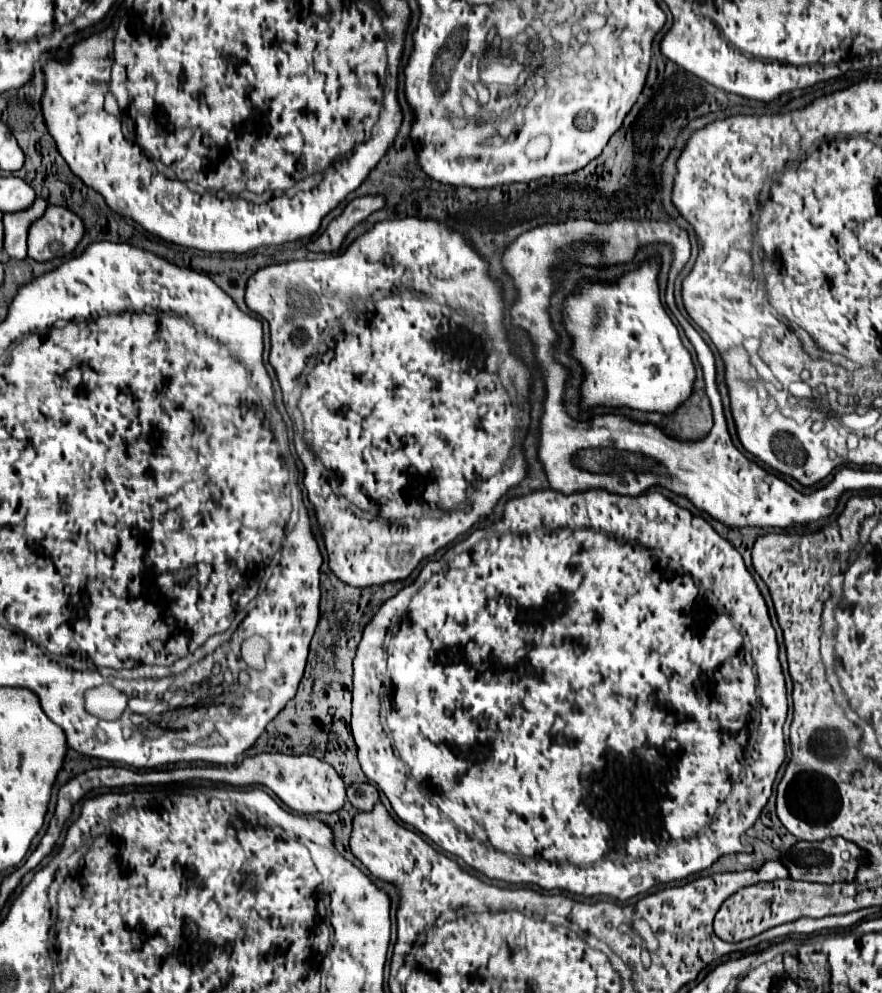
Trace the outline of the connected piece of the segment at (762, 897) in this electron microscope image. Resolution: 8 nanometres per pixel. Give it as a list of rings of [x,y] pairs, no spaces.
[[[777,879],[777,881],[761,881],[733,893],[715,915],[715,933],[723,941],[739,943],[749,937],[755,937],[771,927],[791,923],[801,917],[827,917],[861,909],[861,893],[829,893],[829,885],[809,883],[809,881],[793,881],[793,879]]]

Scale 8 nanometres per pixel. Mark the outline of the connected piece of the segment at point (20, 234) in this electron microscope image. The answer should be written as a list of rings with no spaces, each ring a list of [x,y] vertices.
[[[37,197],[35,203],[19,213],[5,213],[3,215],[3,223],[5,223],[5,251],[11,257],[17,259],[25,259],[27,257],[27,233],[29,233],[29,225],[33,225],[33,221],[37,217],[41,217],[41,213],[45,213],[47,209],[47,201]]]

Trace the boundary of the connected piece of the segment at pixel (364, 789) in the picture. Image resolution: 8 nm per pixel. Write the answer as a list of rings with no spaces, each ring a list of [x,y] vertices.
[[[353,783],[347,787],[347,799],[359,811],[371,811],[373,805],[379,801],[379,791],[371,783]]]

